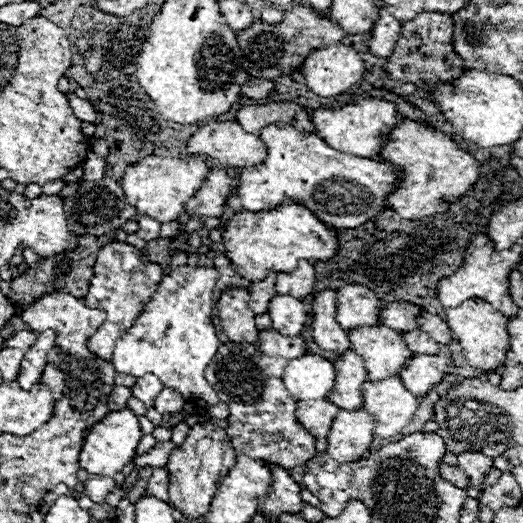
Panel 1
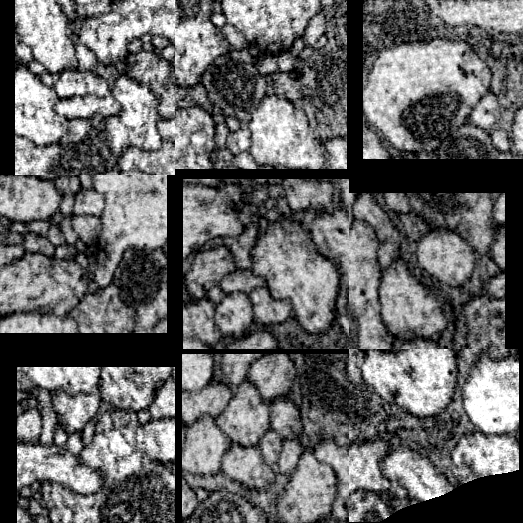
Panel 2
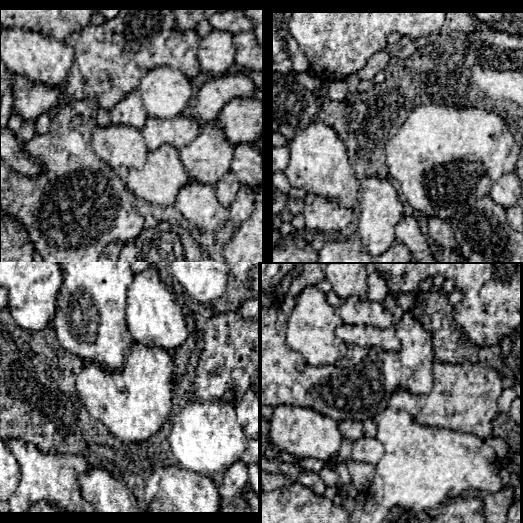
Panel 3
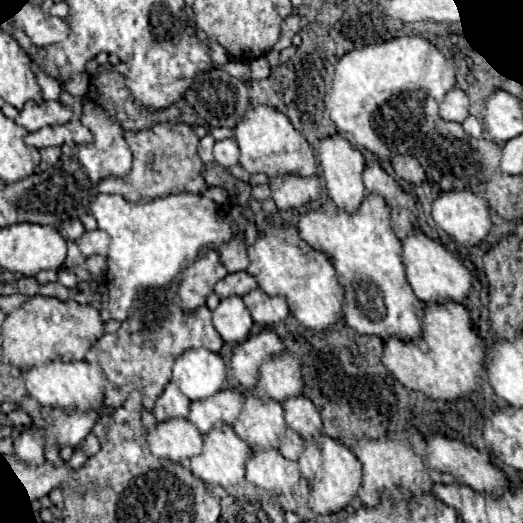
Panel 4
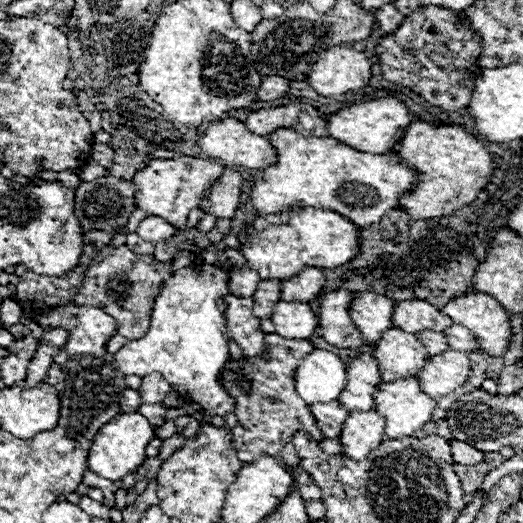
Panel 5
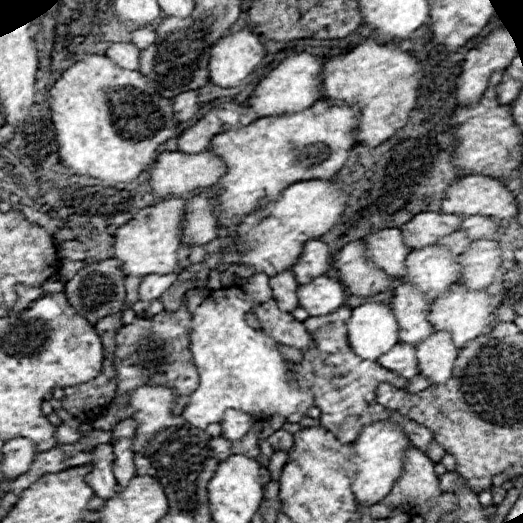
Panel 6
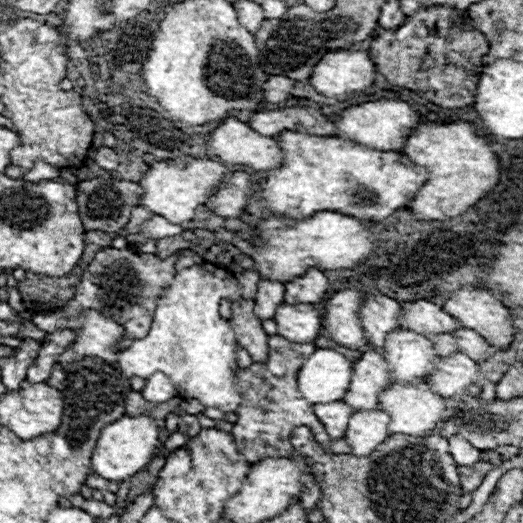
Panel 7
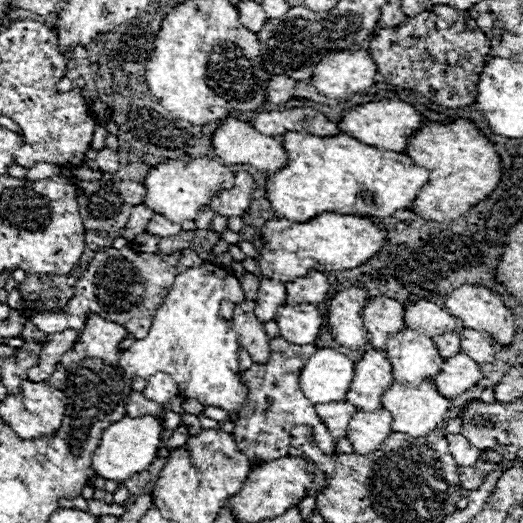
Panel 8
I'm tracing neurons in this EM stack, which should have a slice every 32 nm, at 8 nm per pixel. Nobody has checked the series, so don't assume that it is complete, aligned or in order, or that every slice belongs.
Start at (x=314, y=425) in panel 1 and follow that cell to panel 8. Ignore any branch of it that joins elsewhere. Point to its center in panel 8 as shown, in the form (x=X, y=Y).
(x=336, y=415)

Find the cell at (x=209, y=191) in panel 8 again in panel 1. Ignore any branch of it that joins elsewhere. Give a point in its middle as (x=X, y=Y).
(x=158, y=187)

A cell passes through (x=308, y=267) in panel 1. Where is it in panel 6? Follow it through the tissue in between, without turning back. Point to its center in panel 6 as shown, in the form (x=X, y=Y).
(x=317, y=255)

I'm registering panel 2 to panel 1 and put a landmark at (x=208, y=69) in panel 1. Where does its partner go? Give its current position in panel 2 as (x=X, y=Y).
(x=422, y=110)

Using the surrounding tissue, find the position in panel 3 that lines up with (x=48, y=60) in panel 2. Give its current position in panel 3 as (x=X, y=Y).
(x=339, y=282)

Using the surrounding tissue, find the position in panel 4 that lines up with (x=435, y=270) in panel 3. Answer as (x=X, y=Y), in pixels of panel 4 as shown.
(x=97, y=49)

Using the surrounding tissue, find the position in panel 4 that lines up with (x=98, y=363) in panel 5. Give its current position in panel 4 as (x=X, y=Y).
(x=85, y=185)

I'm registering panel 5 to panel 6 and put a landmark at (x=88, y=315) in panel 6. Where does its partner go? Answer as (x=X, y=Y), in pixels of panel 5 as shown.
(x=85, y=220)

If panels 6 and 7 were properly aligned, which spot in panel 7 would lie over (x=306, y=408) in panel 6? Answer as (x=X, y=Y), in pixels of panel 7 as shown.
(x=226, y=410)

